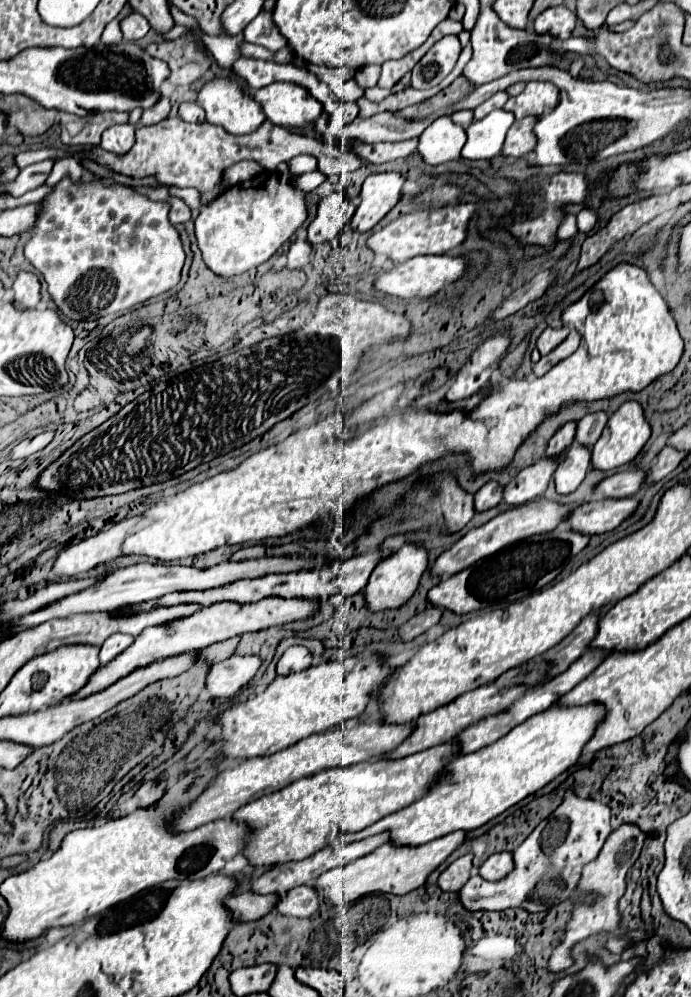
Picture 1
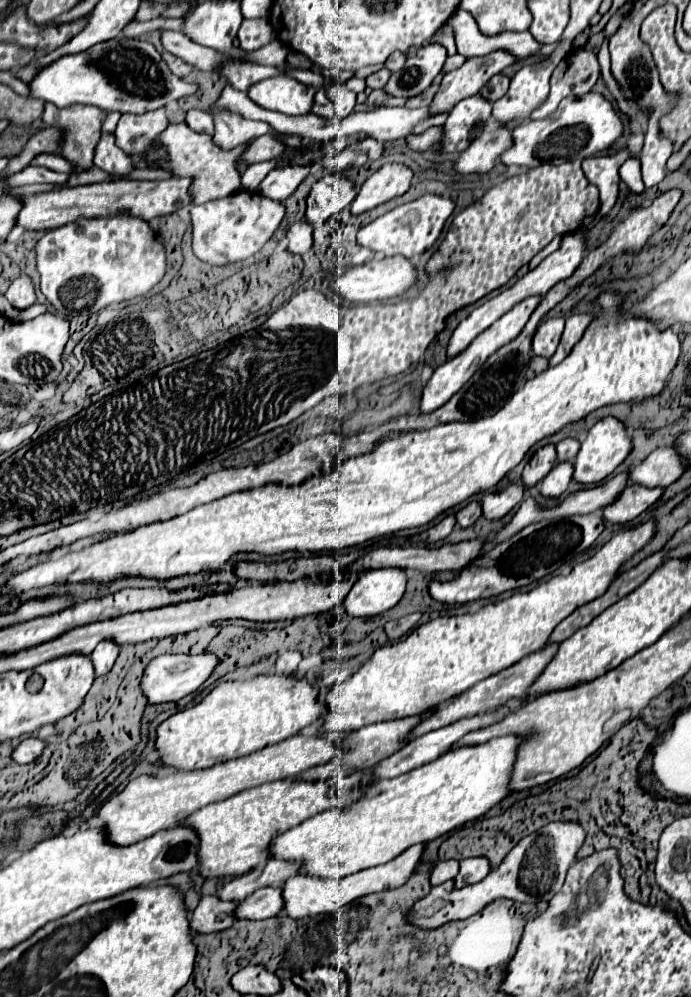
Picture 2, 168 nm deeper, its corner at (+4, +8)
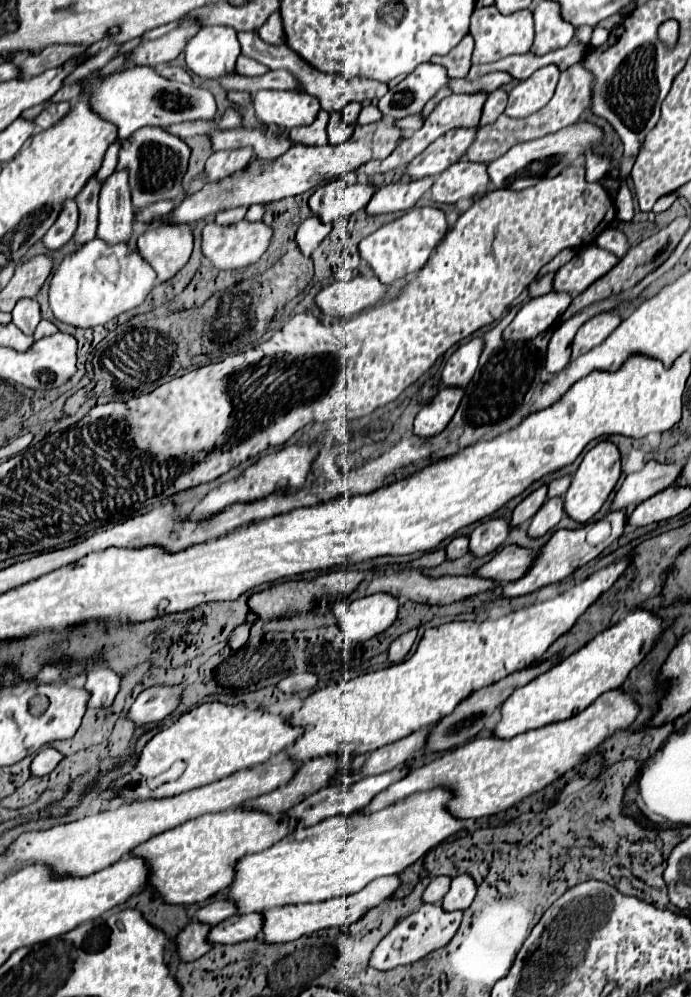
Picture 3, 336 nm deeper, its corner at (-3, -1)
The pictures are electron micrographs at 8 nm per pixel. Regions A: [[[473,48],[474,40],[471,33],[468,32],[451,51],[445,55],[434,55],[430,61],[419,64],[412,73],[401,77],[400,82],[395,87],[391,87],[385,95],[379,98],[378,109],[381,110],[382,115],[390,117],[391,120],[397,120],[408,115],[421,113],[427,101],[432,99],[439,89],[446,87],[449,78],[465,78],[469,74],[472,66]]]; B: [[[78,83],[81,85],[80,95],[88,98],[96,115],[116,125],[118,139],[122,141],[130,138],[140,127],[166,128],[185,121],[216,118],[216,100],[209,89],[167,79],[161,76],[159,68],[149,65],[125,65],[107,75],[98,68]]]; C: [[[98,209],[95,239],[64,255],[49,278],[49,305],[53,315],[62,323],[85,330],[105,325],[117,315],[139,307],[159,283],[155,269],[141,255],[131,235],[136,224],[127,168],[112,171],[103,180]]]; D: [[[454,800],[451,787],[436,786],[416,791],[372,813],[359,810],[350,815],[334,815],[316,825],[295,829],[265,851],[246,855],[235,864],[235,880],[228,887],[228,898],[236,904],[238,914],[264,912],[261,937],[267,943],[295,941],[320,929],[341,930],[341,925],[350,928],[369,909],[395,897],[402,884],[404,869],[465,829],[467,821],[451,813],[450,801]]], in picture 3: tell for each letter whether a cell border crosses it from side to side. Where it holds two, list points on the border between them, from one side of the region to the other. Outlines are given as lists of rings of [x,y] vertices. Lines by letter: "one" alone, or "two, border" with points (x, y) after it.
A: two, border (429, 61), (442, 64), (450, 77)
B: one
C: two, border (96, 237), (110, 243), (128, 241), (134, 238)
D: two, border (401, 874), (378, 876), (360, 890), (350, 894), (318, 901), (282, 904), (263, 911)

